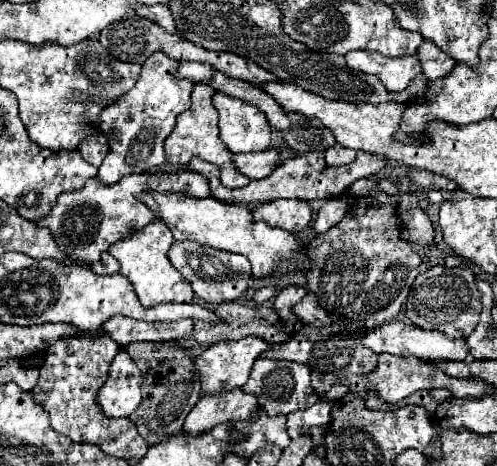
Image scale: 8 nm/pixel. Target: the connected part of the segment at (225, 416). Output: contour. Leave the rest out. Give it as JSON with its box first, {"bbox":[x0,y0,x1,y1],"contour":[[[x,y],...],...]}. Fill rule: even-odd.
{"bbox":[185,388,257,436],"contour":[[[231,388],[225,392],[207,392],[195,404],[185,420],[185,432],[197,436],[209,432],[217,424],[227,424],[231,420],[247,420],[257,408],[257,400],[245,394],[241,388]]]}

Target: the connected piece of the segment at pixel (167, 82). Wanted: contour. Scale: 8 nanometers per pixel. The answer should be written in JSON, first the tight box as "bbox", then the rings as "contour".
{"bbox":[99,52,193,184],"contour":[[[155,52],[153,56],[147,58],[147,62],[143,64],[143,72],[137,80],[137,84],[121,96],[119,102],[107,106],[101,110],[101,128],[107,128],[107,140],[109,140],[109,154],[103,160],[103,164],[99,166],[99,180],[105,184],[115,184],[119,182],[123,176],[129,174],[141,174],[141,172],[151,172],[153,168],[161,166],[165,162],[165,150],[163,150],[163,142],[165,138],[171,134],[171,130],[175,128],[175,118],[185,112],[191,106],[191,90],[193,90],[193,82],[191,80],[179,80],[177,74],[179,62],[167,58],[163,52]]]}

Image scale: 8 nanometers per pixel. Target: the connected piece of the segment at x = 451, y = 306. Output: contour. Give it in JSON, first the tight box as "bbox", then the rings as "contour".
{"bbox":[405,248,481,340],"contour":[[[419,248],[417,250],[425,260],[421,264],[421,272],[415,278],[411,292],[407,296],[405,304],[405,316],[419,328],[425,330],[439,330],[451,340],[465,338],[473,328],[477,326],[479,314],[481,314],[481,294],[475,286],[475,274],[469,266],[457,266],[449,268],[443,262],[441,264],[429,264],[427,258],[431,258],[431,250]]]}

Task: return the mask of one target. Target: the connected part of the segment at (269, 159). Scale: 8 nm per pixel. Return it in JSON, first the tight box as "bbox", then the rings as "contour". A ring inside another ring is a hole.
{"bbox":[233,150,279,180],"contour":[[[265,150],[265,152],[247,152],[247,154],[237,154],[233,156],[233,166],[237,172],[251,176],[251,180],[259,180],[269,176],[279,162],[279,154],[275,150]]]}

